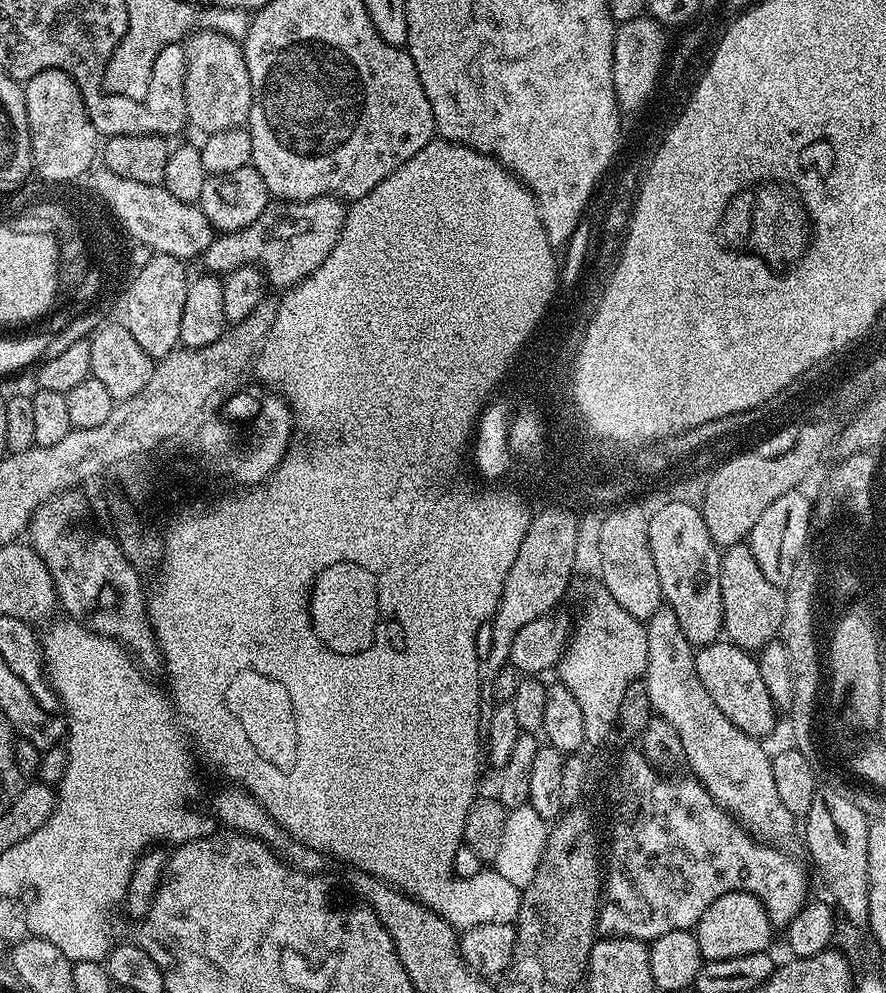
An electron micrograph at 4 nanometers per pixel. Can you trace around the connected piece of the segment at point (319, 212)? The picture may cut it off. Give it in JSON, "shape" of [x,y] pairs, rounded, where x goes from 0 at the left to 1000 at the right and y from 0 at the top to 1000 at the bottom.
{"shape":[[[360,197],[354,201],[307,203],[302,210],[272,234],[254,234],[245,237],[233,248],[228,265],[239,276],[256,276],[274,266],[287,266],[298,275],[301,285],[315,292],[326,292],[340,286],[368,260],[381,244],[388,231],[389,202],[378,197]]]}

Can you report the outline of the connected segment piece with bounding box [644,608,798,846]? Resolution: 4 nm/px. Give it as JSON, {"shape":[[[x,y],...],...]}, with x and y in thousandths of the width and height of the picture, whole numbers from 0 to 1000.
{"shape":[[[746,612],[729,626],[730,634],[730,675],[727,680],[727,688],[730,691],[730,701],[736,709],[739,720],[746,721],[761,735],[765,735],[765,743],[770,743],[770,755],[775,772],[780,780],[789,785],[790,791],[810,808],[813,814],[818,814],[830,826],[839,830],[840,835],[847,841],[852,842],[859,848],[866,848],[872,852],[884,851],[884,846],[889,846],[894,841],[900,841],[901,826],[883,812],[883,804],[878,804],[878,795],[874,792],[874,775],[871,774],[871,761],[861,753],[859,746],[851,741],[843,741],[810,711],[806,711],[806,705],[788,683],[786,660],[783,651],[770,637],[769,628],[757,613]]]}

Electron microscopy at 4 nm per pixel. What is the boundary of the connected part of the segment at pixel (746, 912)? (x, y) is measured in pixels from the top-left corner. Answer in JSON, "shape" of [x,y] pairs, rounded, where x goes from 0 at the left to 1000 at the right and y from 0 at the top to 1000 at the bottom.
{"shape":[[[844,898],[815,900],[801,912],[786,930],[783,936],[788,945],[788,957],[792,957],[796,967],[810,965],[833,965],[837,961],[868,958],[874,936],[860,908]]]}

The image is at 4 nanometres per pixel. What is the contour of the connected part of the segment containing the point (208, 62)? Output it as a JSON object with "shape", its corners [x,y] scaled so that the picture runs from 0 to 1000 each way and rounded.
{"shape":[[[222,30],[207,41],[210,62],[210,111],[212,125],[230,133],[231,138],[240,137],[261,129],[274,129],[279,126],[284,106],[284,88],[282,70],[278,70],[278,58],[274,47],[263,37],[245,32]]]}

